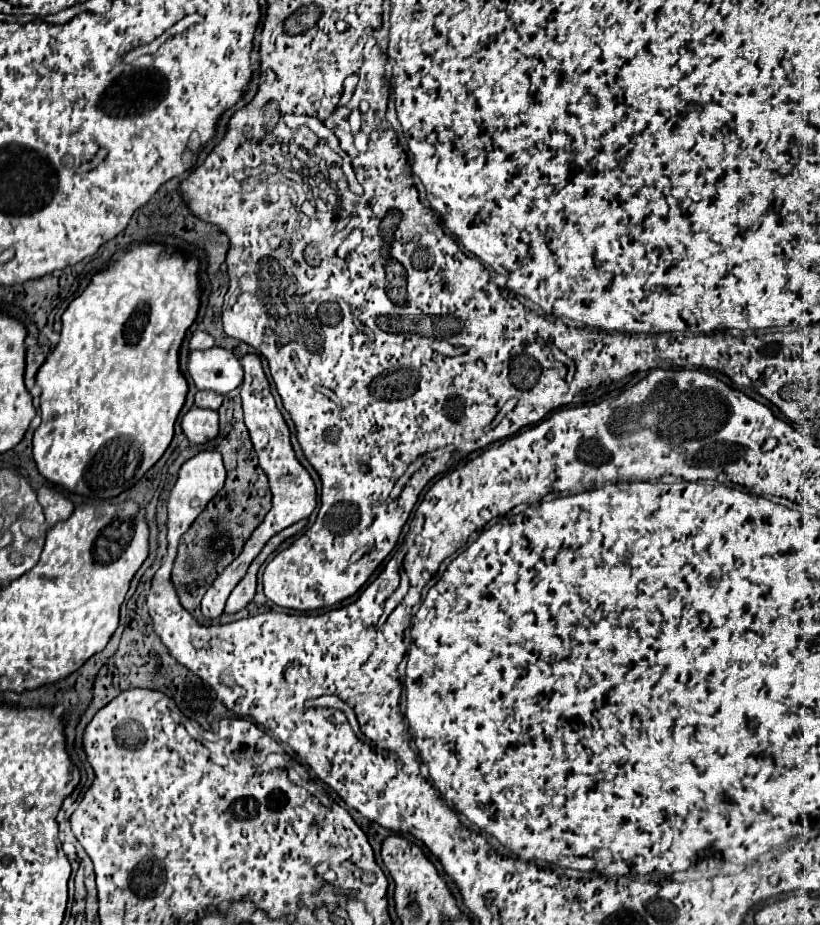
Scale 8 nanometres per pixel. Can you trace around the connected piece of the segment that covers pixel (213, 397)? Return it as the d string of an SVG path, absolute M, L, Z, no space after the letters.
M196 392L194 404L196 404L198 408L218 410L220 404L222 404L222 396L220 396L220 394L214 394L214 392Z

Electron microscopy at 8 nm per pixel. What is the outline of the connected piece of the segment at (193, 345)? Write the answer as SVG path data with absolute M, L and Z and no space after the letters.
M196 330L190 338L190 344L188 344L190 350L208 350L212 346L214 346L214 338L202 330Z

